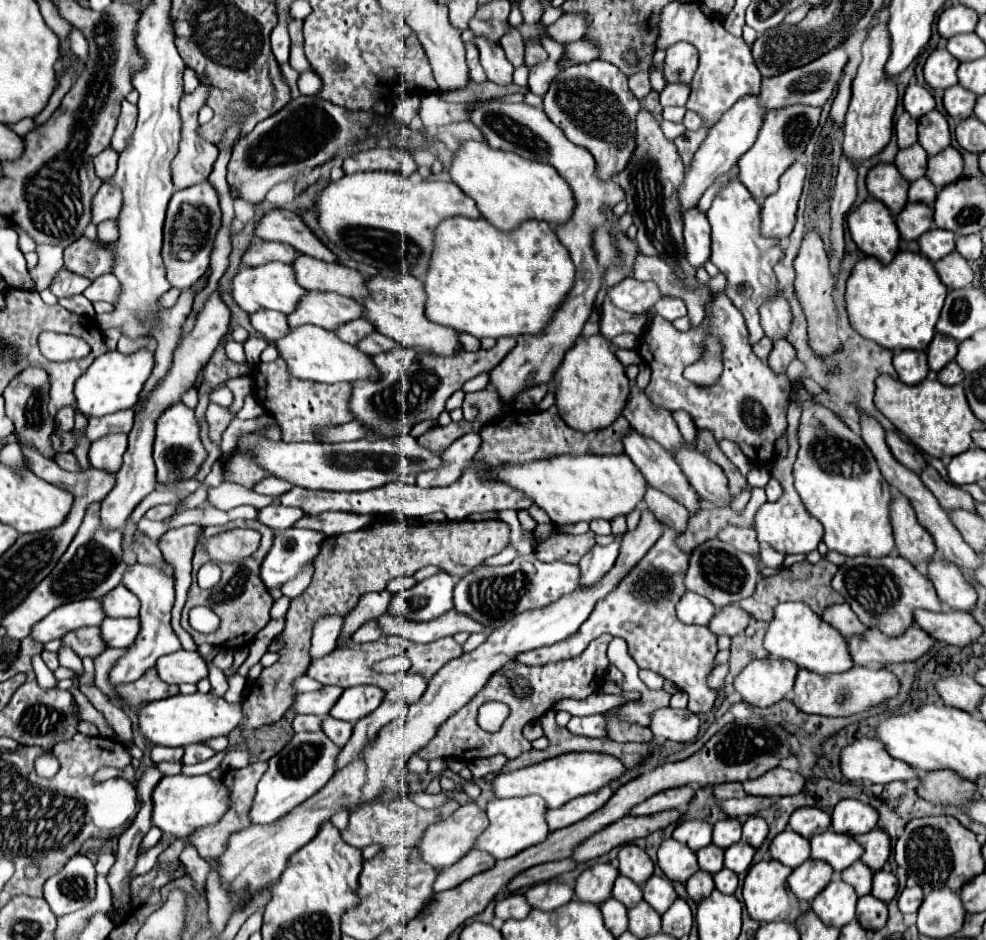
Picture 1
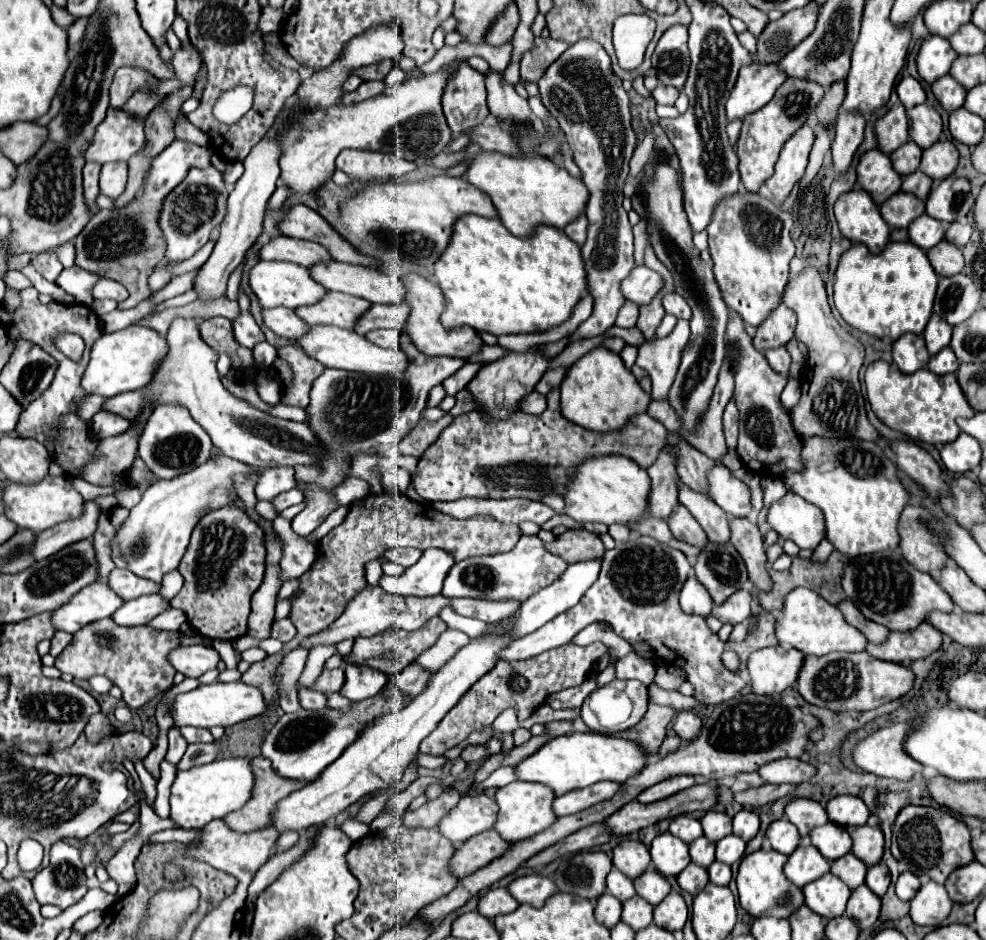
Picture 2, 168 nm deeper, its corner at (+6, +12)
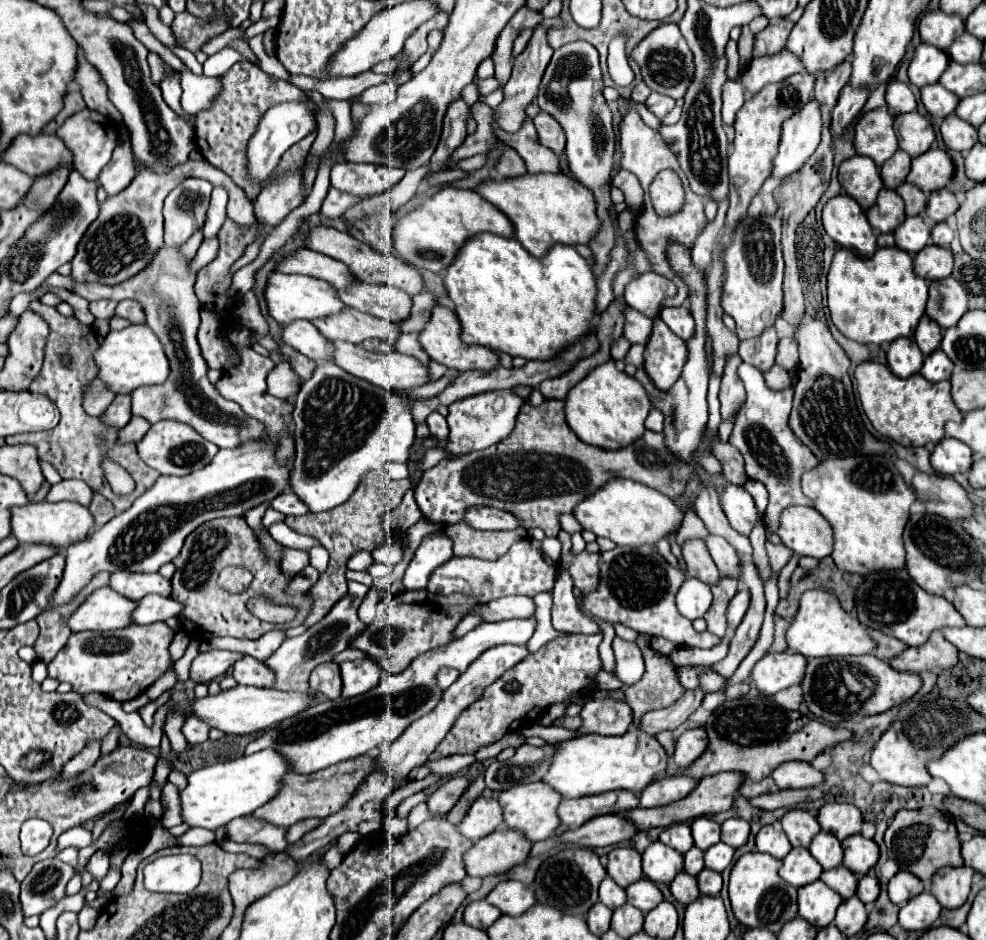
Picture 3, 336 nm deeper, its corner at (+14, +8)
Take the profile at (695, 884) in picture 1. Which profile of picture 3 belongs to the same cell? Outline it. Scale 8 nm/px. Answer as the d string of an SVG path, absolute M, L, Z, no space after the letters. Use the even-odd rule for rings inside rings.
M682 871L682 873L676 875L676 879L670 883L670 891L672 891L674 899L678 903L682 903L682 905L692 903L700 895L698 885L696 885L696 877L690 875L690 873L686 873L686 871Z

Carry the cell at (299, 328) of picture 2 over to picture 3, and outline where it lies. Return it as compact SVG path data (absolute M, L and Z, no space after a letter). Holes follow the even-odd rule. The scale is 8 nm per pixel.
M304 319L292 321L282 325L282 343L290 345L292 349L300 351L302 355L318 361L318 359L328 359L332 353L330 341L310 323Z

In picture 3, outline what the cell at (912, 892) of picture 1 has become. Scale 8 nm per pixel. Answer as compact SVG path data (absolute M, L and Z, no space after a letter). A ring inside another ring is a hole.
M896 873L888 883L888 895L890 901L896 905L904 905L912 897L922 893L922 881L918 877L912 877L912 873Z

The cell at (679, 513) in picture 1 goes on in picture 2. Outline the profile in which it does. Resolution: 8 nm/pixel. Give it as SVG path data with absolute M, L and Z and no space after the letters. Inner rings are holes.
M678 505L676 511L670 515L670 531L674 533L676 539L690 543L698 549L704 549L704 545L708 543L708 537L704 533L704 529L700 527L700 523L688 513L688 509L684 509L684 505Z

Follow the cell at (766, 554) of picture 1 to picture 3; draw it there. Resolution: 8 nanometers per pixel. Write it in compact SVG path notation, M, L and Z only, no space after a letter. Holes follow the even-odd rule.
M748 363L738 367L738 377L742 379L748 399L744 407L736 415L736 429L732 429L730 445L734 445L746 463L746 475L750 479L758 479L766 485L770 493L770 503L766 507L768 531L774 533L778 529L778 515L782 509L790 505L812 505L800 491L800 477L804 471L816 467L816 457L802 441L788 429L788 415L792 409L792 389L772 391L766 387L764 377L758 369Z

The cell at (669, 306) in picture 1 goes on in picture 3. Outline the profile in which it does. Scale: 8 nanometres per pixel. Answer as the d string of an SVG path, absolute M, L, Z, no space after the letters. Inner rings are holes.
M684 305L680 307L668 307L660 311L660 319L684 341L688 341L688 337L692 337L694 333L694 321L692 315L688 313L688 309Z

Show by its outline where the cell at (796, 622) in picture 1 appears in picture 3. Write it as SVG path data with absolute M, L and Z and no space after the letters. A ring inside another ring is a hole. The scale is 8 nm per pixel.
M806 591L800 597L800 607L786 631L786 645L792 653L804 657L848 657L848 655L866 655L874 651L874 641L870 639L866 627L848 615L836 597L824 591Z

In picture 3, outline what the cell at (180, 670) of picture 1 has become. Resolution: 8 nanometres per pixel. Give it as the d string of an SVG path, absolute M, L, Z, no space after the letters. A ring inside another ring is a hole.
M206 651L198 653L198 657L190 665L190 679L194 683L208 683L226 675L226 671L242 657L242 653L232 651Z

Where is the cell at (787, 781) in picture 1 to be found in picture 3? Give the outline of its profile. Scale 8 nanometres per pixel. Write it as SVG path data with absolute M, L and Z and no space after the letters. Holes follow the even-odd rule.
M792 761L792 763L782 763L778 765L770 777L780 789L800 789L800 787L816 787L822 783L822 771L812 769L808 763L802 761Z

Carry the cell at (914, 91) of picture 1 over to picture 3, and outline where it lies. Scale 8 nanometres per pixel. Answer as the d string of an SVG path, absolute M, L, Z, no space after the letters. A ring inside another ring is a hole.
M890 81L888 89L886 89L886 103L888 103L888 111L896 117L900 113L908 113L916 109L916 97L910 91L910 87L906 83L900 81Z

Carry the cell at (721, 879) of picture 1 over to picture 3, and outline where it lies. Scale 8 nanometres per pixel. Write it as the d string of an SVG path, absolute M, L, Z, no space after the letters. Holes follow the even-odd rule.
M702 869L698 875L698 889L700 893L706 893L706 895L720 895L720 889L722 889L722 875L718 871L712 871L712 869Z

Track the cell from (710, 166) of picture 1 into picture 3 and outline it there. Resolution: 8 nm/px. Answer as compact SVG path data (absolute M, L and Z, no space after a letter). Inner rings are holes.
M784 49L772 57L752 59L750 65L740 71L736 81L744 87L748 95L756 95L764 85L780 83L784 81L784 77L790 77L800 71L800 61L796 61L796 57L792 57L792 53L786 53Z

